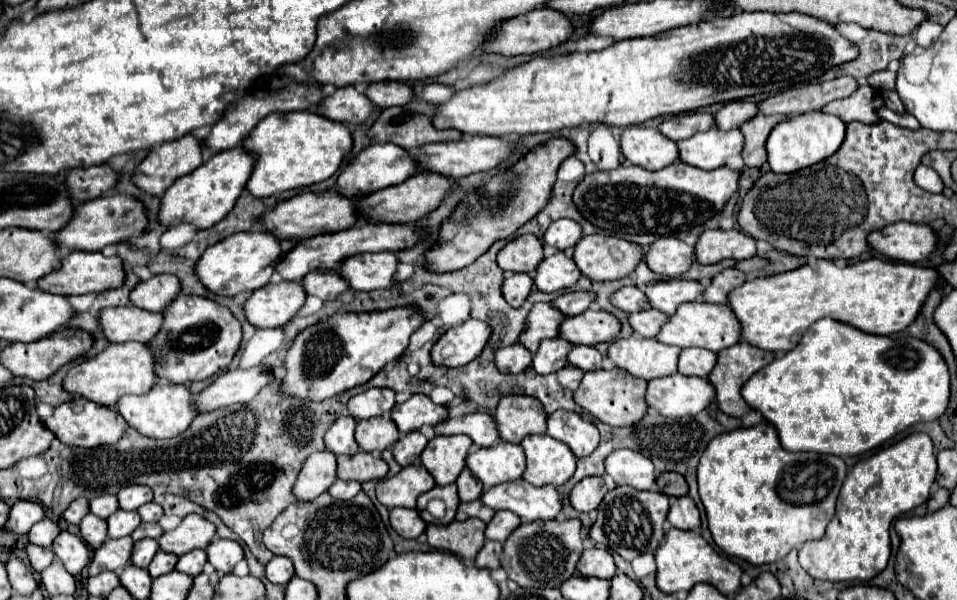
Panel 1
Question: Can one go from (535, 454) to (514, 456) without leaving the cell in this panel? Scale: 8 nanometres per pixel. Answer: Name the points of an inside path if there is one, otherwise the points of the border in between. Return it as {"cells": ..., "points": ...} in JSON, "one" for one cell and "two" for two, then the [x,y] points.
{"cells":"two","points":[[520,444],[522,446],[522,449],[524,450],[526,460],[526,468],[524,469],[524,473],[522,473],[522,478]]}

